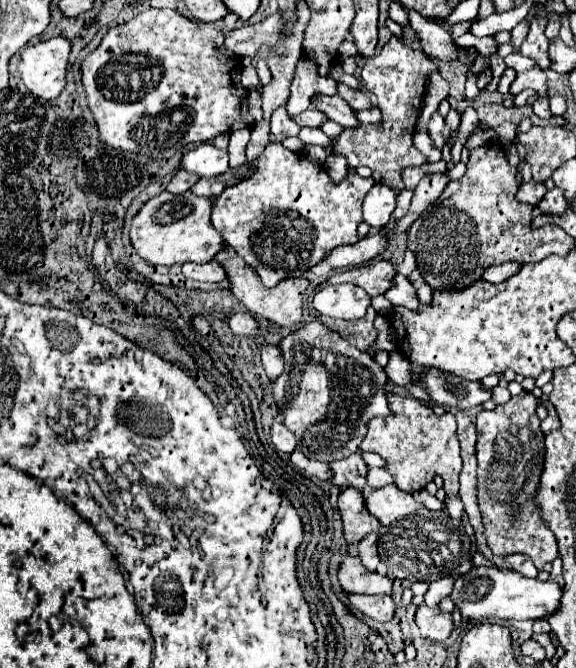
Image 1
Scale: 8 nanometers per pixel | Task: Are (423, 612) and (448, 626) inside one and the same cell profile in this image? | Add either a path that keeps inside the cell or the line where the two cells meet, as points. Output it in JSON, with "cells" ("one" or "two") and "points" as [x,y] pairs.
{"cells":"one","points":[[435,623]]}

